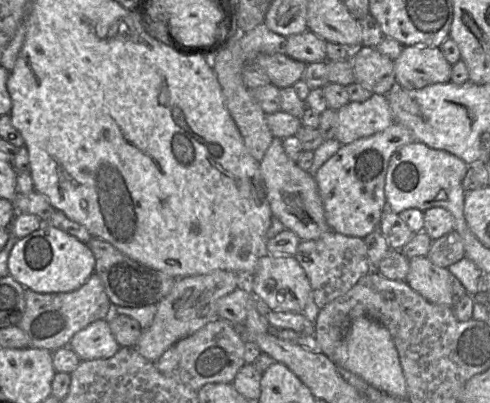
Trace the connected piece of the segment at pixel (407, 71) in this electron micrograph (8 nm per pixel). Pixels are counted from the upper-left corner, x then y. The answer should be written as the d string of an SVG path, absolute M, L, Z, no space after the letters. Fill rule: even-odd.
M404 46L394 60L395 87L412 90L447 83L451 70L439 47Z

